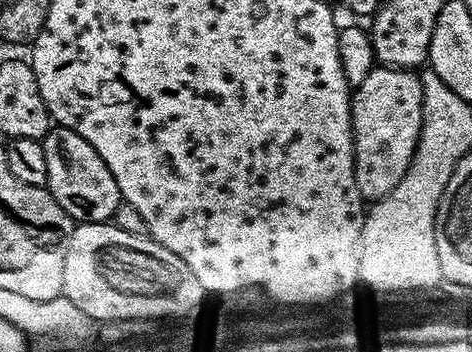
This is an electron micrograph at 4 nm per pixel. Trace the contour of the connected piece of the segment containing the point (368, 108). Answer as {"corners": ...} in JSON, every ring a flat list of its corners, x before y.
{"corners":[[374,66,367,81,351,95,349,116,353,122,353,164,355,185,362,200,387,197,407,173,421,136,423,89,420,78,404,67]]}

